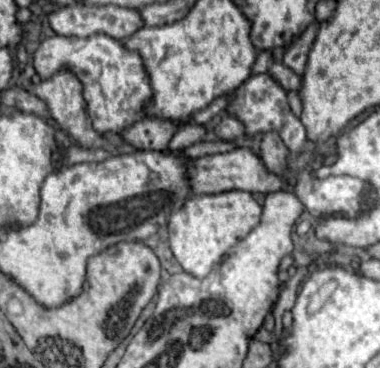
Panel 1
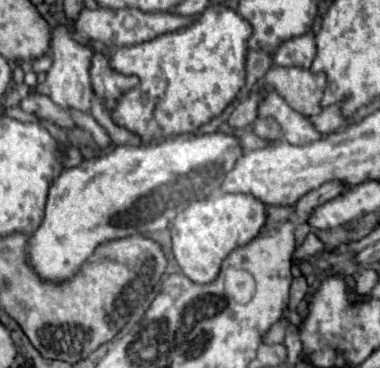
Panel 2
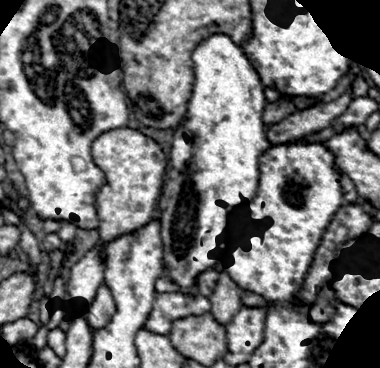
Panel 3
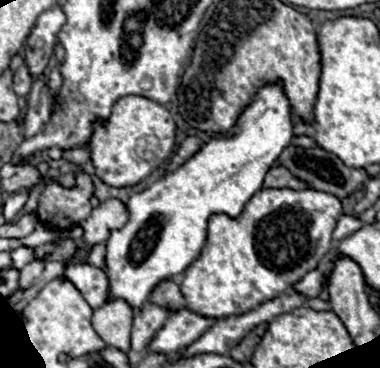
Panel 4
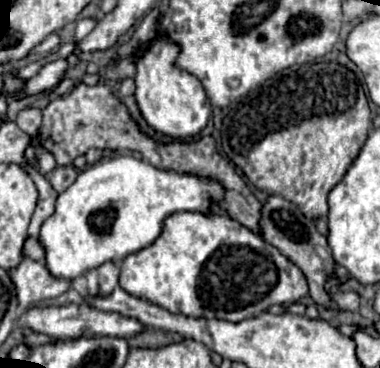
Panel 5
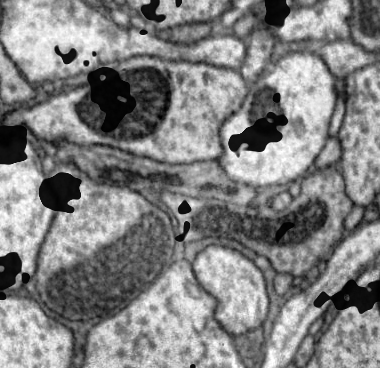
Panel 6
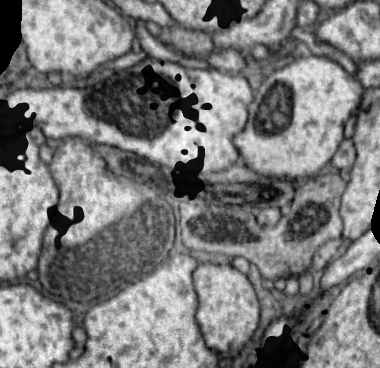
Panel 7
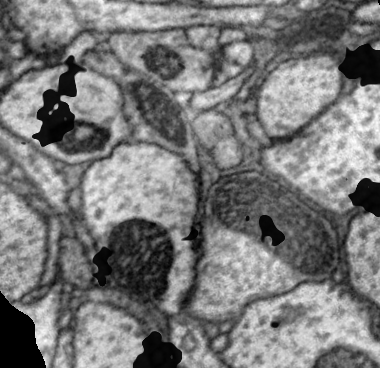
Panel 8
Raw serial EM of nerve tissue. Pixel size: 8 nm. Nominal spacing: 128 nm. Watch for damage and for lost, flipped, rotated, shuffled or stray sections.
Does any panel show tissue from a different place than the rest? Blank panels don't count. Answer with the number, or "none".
none

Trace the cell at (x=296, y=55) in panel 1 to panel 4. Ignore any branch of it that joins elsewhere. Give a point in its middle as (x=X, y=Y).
(x=183, y=327)

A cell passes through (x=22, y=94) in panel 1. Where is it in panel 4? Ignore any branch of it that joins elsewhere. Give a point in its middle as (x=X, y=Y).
(x=275, y=177)

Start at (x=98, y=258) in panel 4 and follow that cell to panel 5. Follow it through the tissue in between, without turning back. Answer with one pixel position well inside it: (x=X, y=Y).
(x=60, y=178)

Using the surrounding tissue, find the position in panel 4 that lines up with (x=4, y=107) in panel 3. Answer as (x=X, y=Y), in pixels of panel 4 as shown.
(x=67, y=24)

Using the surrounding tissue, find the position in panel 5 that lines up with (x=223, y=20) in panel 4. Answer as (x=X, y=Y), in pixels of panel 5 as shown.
(x=314, y=72)

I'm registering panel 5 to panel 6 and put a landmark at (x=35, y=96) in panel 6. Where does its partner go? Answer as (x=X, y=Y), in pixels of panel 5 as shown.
(x=325, y=300)

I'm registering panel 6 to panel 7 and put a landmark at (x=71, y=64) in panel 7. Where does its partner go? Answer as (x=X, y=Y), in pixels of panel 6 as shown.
(x=61, y=74)

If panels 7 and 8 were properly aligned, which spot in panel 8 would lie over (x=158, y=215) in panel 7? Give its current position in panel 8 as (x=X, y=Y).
(x=232, y=199)

